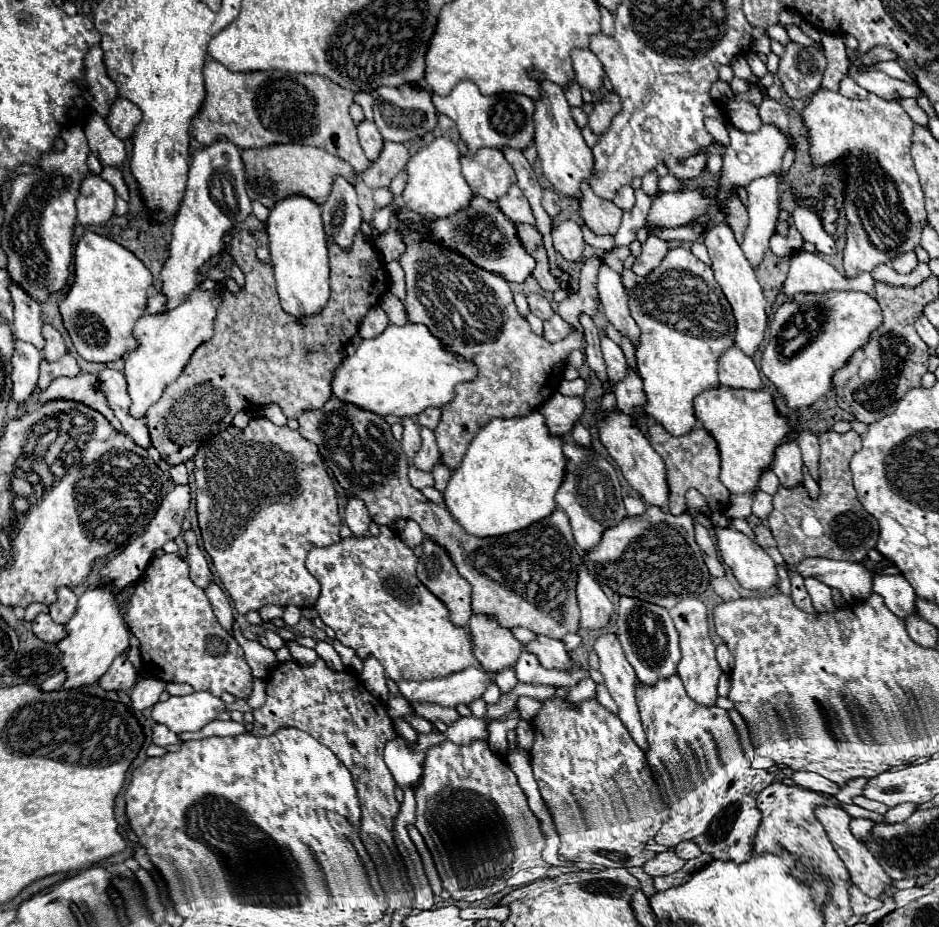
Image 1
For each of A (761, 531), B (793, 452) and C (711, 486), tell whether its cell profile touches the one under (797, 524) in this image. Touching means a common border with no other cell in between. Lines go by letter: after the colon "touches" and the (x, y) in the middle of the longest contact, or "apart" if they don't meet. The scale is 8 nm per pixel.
A: touches (772, 533)
B: touches (789, 489)
C: apart

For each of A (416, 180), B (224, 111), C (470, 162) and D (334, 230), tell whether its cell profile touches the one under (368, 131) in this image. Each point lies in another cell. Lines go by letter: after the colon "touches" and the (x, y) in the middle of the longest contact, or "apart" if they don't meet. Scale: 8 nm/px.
A: apart
B: touches (360, 144)
C: apart
D: apart

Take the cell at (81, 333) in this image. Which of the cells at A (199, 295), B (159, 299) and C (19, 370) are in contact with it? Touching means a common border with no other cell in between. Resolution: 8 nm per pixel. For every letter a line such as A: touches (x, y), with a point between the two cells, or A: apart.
A: touches (134, 336)
B: touches (146, 302)
C: apart

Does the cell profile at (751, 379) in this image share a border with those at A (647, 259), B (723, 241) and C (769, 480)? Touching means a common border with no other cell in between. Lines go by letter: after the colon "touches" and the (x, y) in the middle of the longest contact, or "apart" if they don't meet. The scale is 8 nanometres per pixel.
A: apart
B: touches (742, 350)
C: apart

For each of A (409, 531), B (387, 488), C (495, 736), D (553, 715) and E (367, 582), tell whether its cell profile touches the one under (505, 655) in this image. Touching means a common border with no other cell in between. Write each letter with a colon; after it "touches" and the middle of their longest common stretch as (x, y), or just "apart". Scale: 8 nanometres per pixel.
A: apart
B: touches (494, 617)
C: apart
D: apart
E: touches (473, 647)

